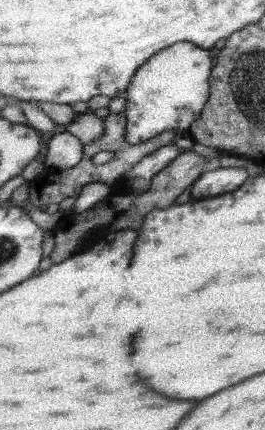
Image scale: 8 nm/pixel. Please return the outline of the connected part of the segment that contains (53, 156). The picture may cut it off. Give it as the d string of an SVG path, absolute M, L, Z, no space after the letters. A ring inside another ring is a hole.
M68 132L53 134L41 164L53 171L70 169L81 160L82 147L81 141Z

